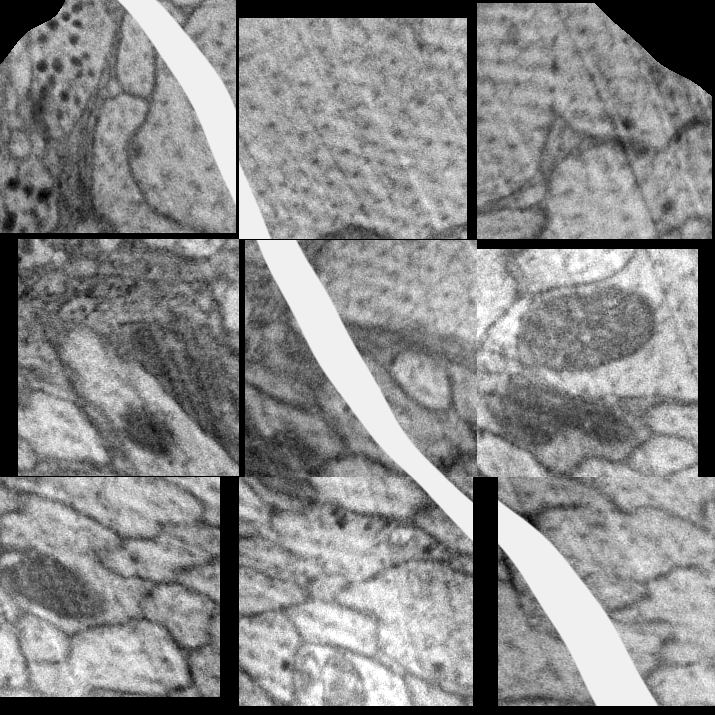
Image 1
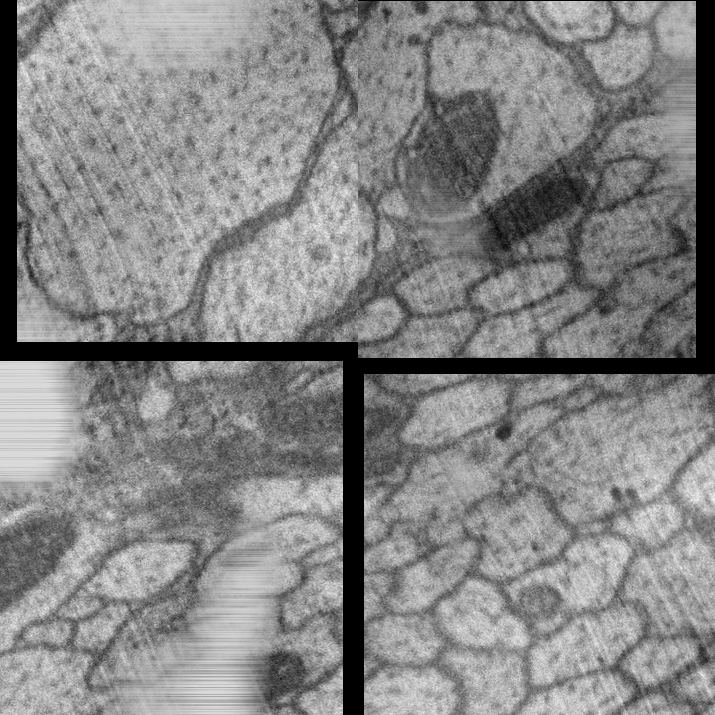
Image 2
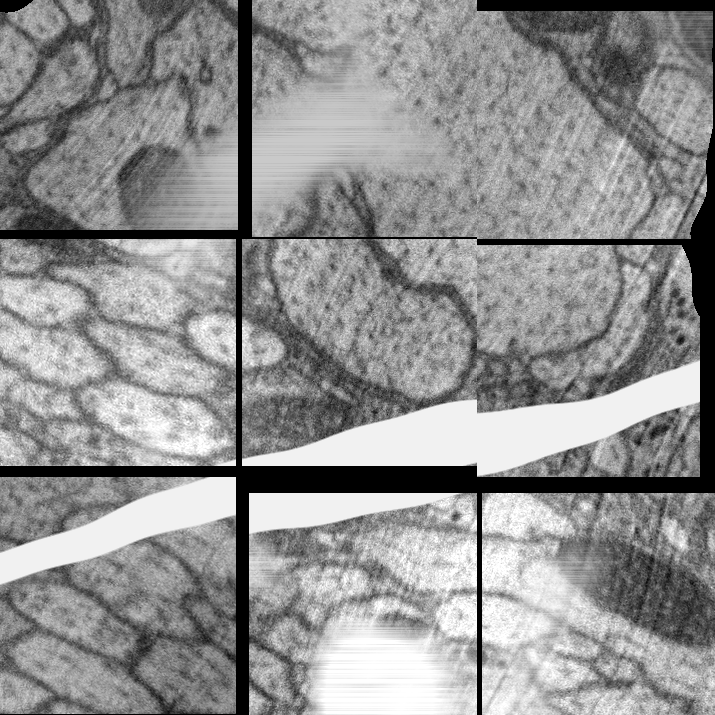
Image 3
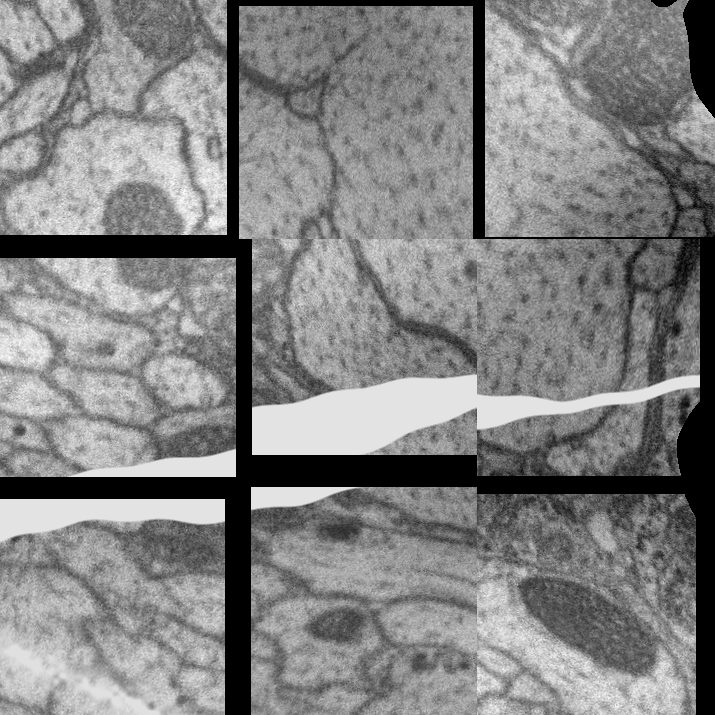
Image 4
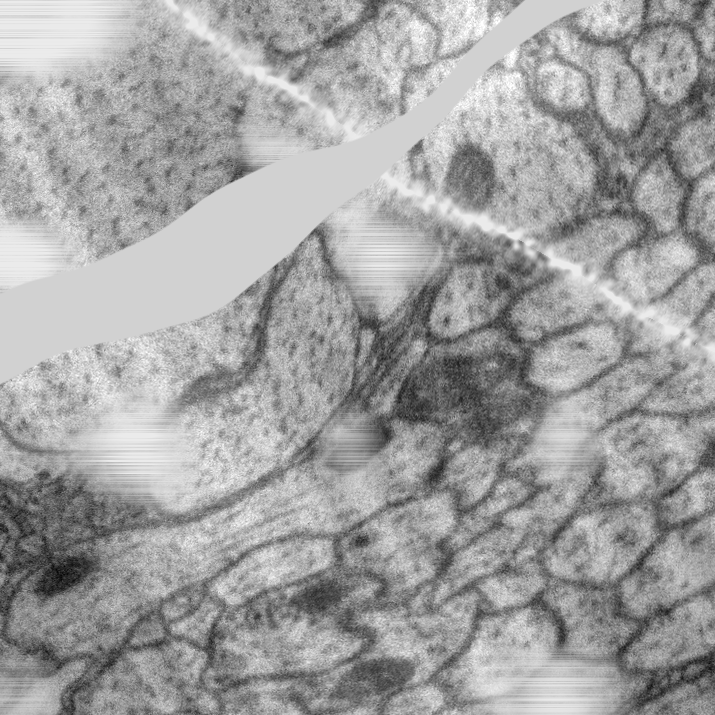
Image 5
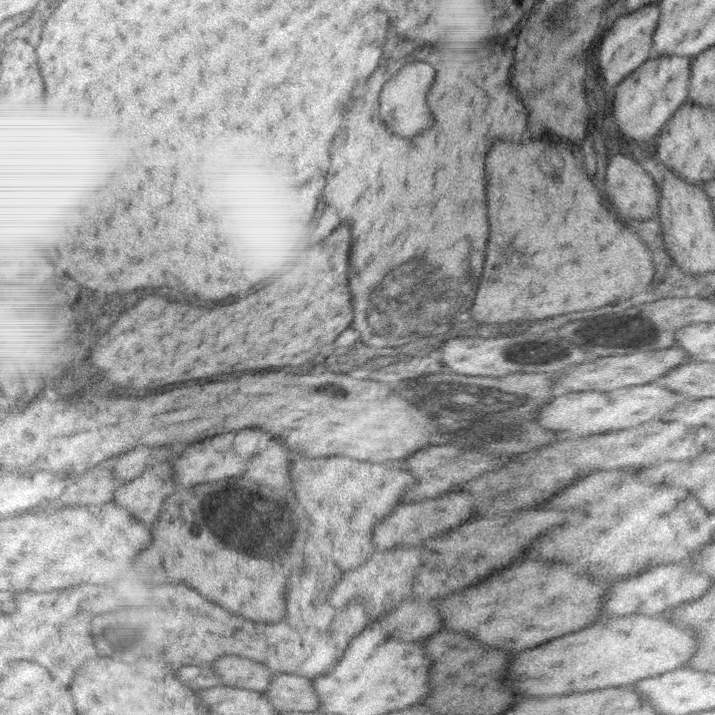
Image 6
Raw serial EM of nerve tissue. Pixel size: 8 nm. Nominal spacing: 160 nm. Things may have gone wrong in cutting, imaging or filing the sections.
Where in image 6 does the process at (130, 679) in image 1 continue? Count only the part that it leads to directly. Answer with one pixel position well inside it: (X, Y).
(371, 677)

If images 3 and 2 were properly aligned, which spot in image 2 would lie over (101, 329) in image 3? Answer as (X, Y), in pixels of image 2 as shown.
(504, 306)

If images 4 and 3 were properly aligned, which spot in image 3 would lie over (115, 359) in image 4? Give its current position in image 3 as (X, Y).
(108, 308)

